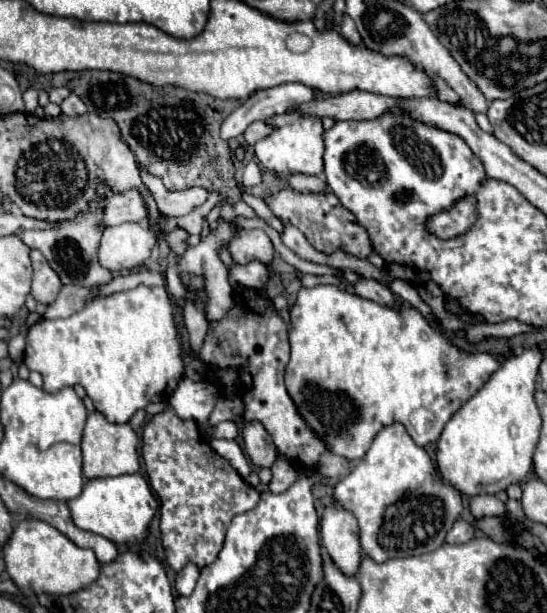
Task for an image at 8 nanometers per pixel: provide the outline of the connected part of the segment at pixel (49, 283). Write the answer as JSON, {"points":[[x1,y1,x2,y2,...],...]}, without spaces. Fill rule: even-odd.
{"points":[[36,248,30,252,32,258,32,266,34,266,34,282,32,282,32,296,42,302,42,304,50,304,56,300,58,290,62,288,62,282,58,278,58,274,46,264,46,258,42,256,42,252,38,252]]}

